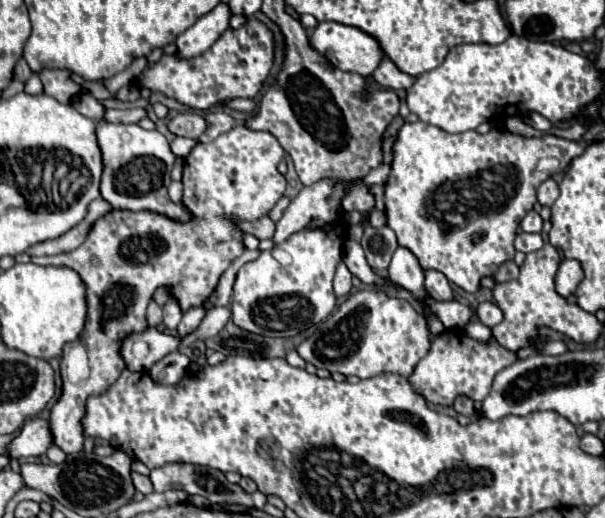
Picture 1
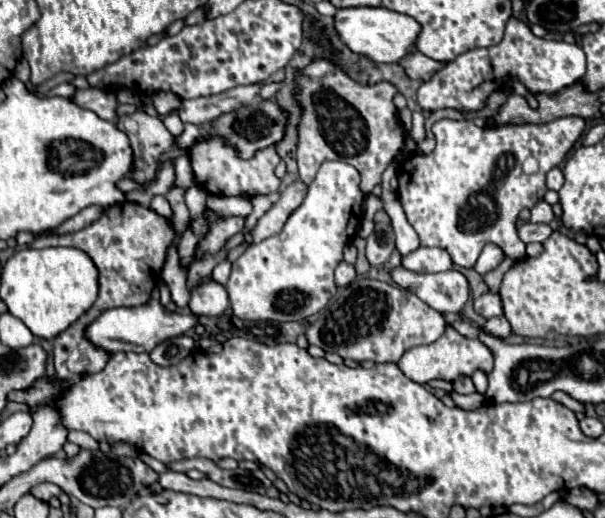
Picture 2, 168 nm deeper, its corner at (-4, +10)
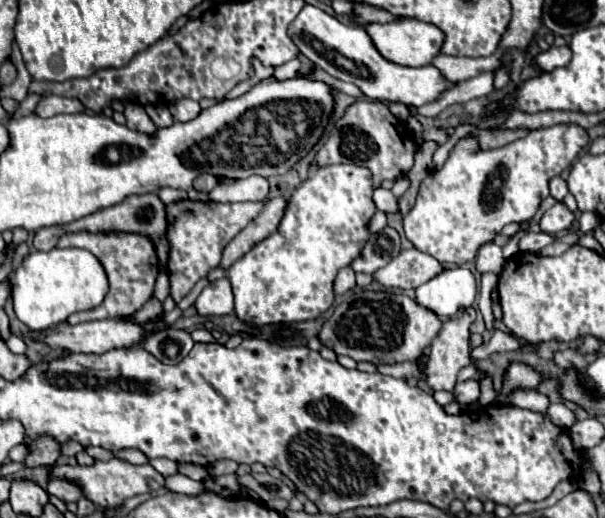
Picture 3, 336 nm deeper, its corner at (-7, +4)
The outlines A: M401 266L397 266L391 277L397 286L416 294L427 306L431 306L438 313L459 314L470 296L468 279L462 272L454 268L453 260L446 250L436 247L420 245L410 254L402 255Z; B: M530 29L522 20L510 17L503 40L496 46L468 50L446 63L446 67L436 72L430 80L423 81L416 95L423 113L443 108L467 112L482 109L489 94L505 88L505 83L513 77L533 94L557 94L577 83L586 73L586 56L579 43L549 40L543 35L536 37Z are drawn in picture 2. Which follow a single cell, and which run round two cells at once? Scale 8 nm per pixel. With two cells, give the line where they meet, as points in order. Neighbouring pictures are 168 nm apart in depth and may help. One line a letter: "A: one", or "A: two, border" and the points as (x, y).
A: two, border (400, 266), (419, 272), (443, 271), (452, 267)
B: one

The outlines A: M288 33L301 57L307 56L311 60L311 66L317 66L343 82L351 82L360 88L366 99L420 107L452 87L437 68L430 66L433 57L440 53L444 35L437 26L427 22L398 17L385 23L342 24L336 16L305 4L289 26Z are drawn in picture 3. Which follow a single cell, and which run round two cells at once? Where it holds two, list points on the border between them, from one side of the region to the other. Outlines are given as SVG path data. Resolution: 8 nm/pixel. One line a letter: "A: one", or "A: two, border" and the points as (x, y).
A: two, border (359, 27), (366, 33), (374, 47), (389, 61), (415, 67), (429, 65)

